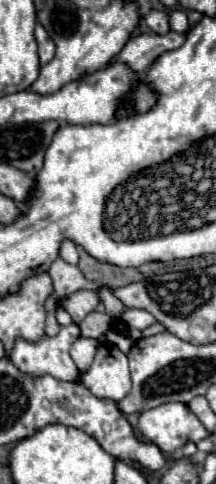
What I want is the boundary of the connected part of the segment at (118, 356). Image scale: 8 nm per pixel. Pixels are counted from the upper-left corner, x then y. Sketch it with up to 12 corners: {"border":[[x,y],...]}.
{"border":[[102,343],[80,381],[100,399],[124,399],[126,355]]}

